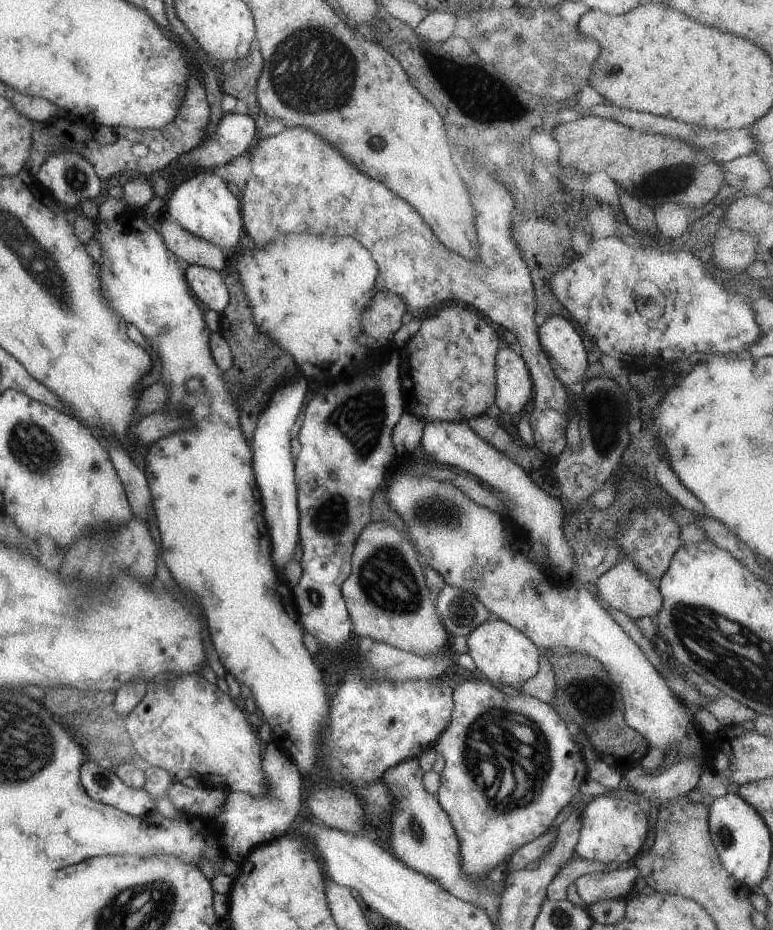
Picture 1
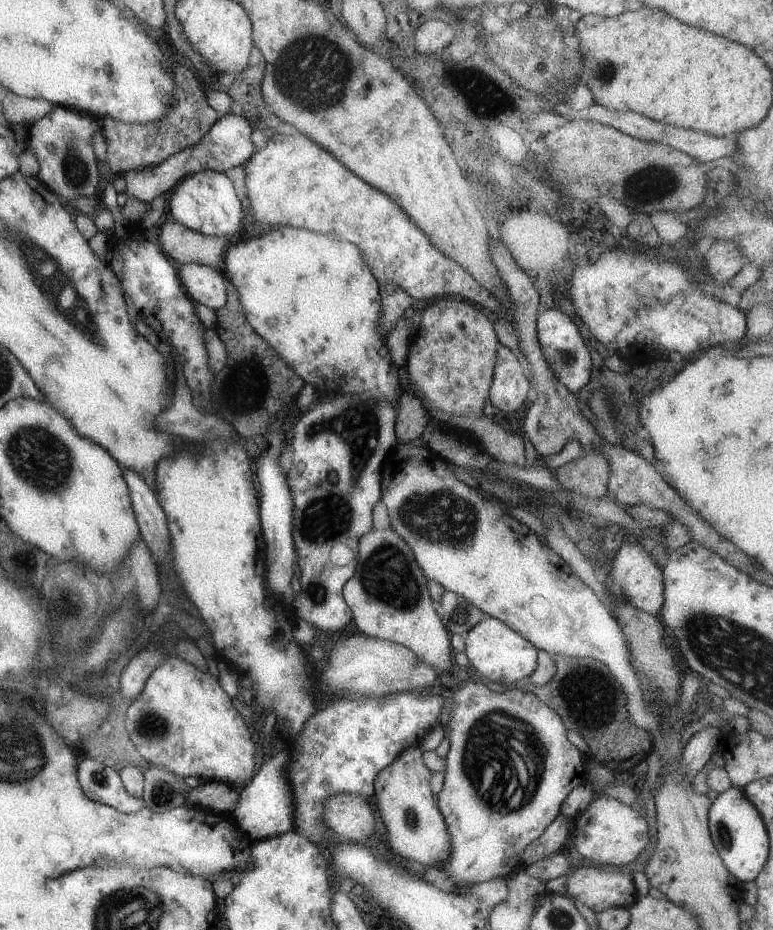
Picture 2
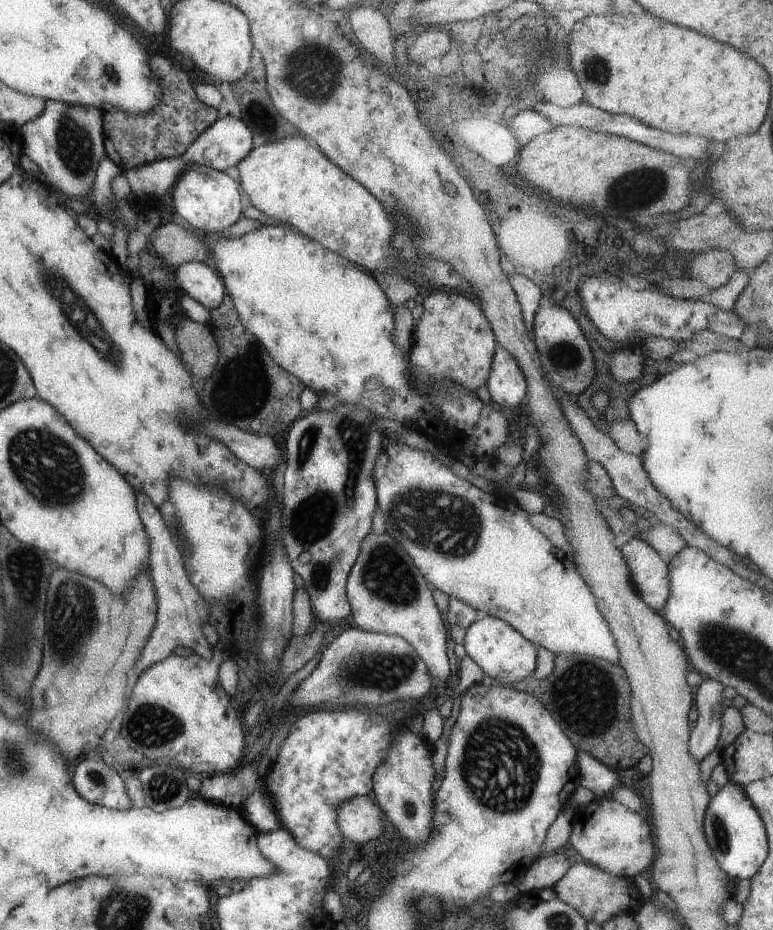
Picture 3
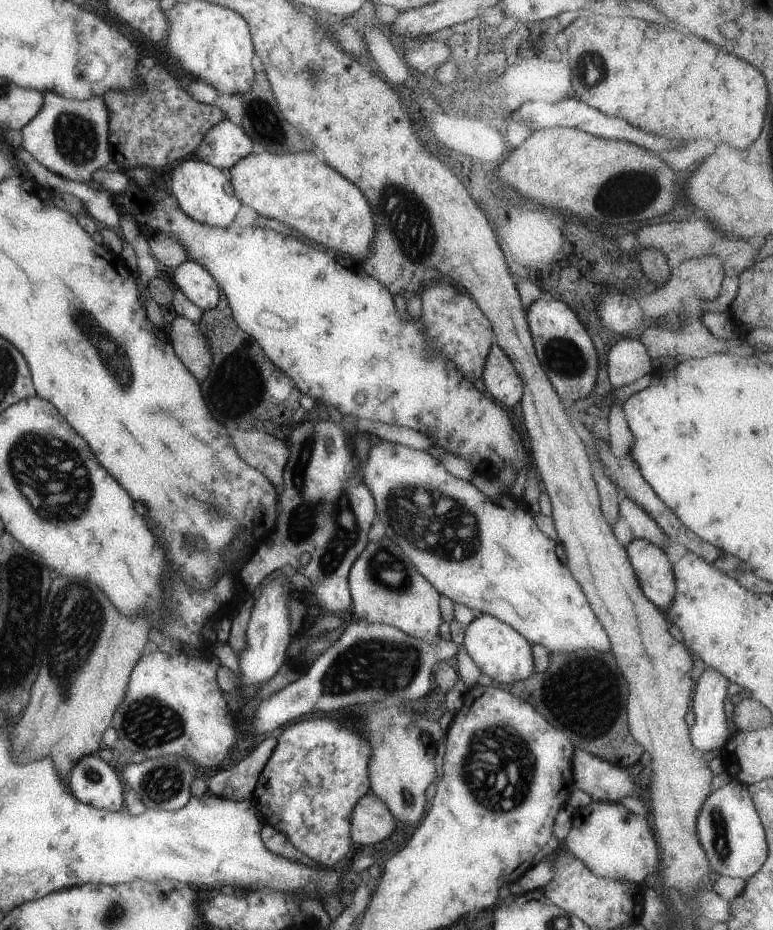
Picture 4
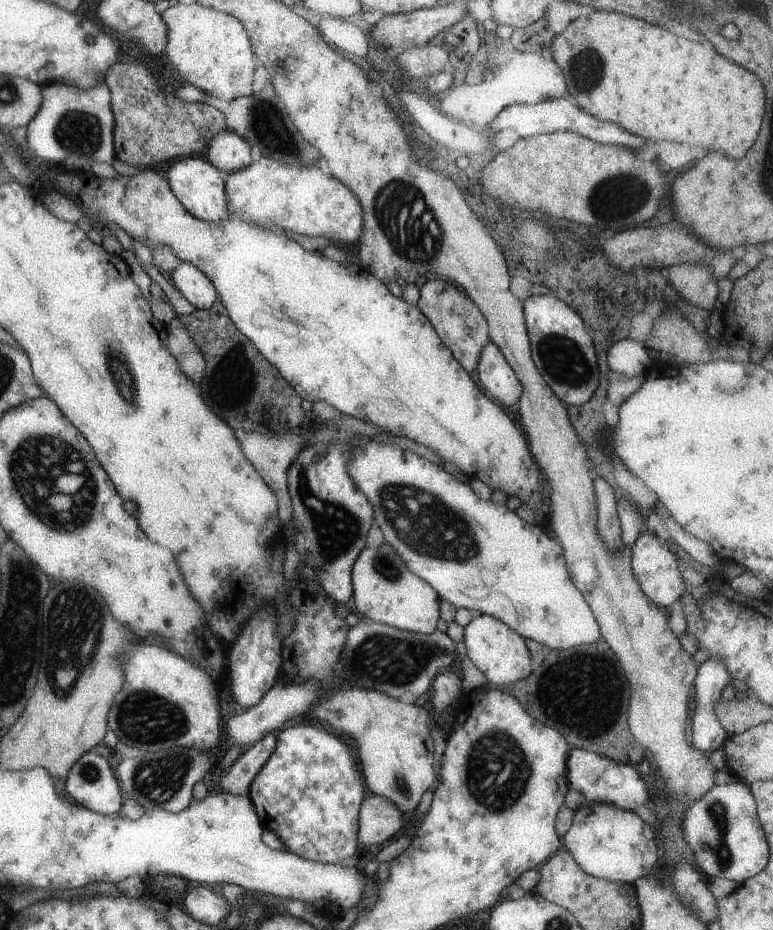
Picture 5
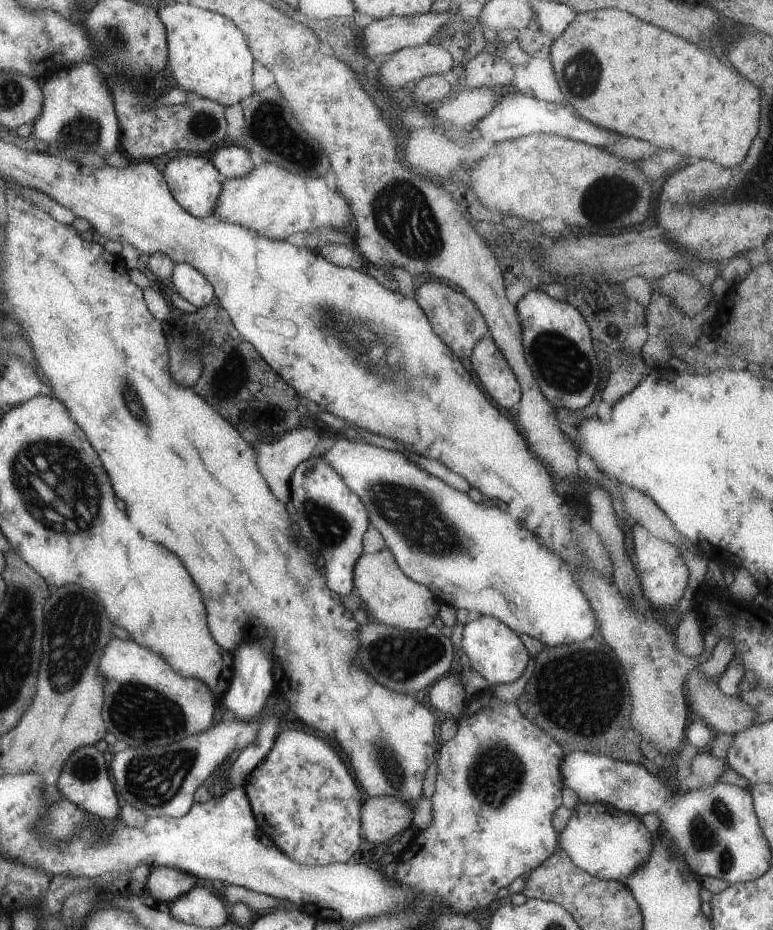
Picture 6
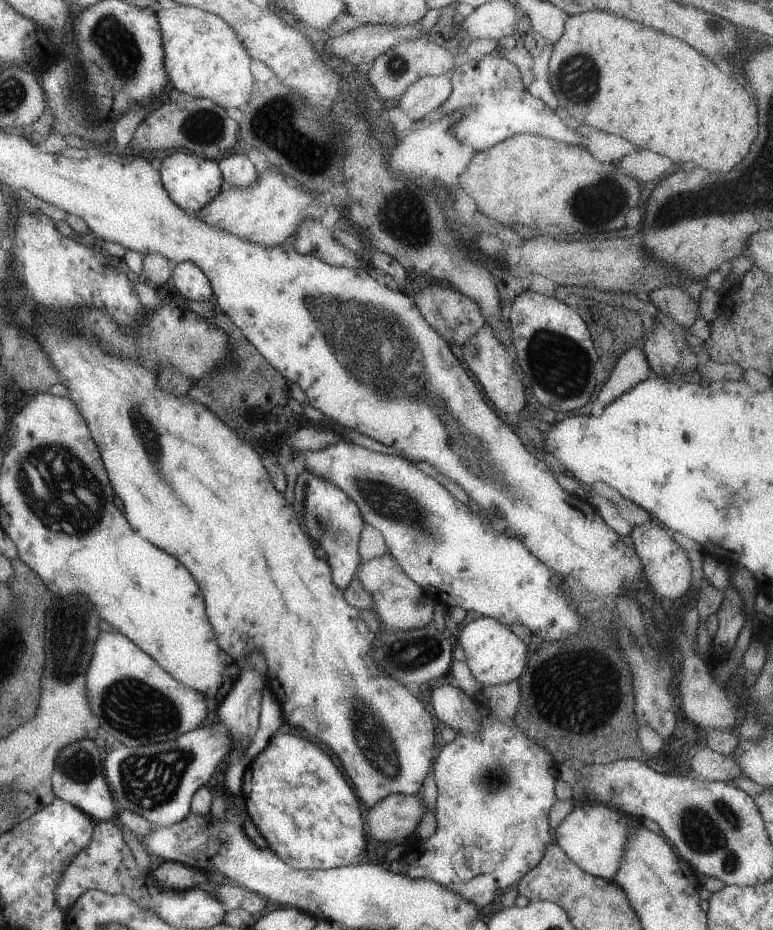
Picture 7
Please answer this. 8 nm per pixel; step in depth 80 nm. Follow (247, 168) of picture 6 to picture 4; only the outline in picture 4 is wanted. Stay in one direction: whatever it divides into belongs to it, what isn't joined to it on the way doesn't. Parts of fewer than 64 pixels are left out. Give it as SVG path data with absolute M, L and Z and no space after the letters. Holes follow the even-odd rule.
M224 118L205 133L194 152L199 160L223 170L230 169L236 162L251 155L251 144L251 139L241 126Z

